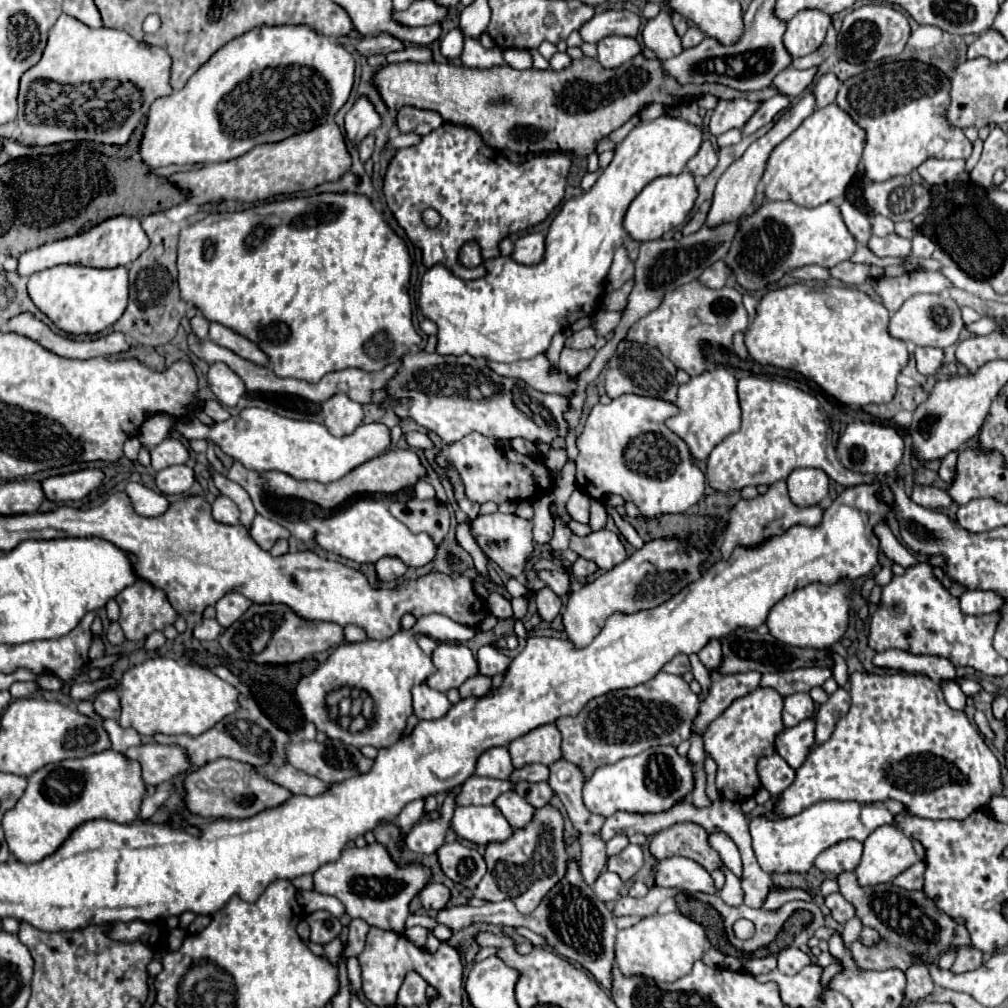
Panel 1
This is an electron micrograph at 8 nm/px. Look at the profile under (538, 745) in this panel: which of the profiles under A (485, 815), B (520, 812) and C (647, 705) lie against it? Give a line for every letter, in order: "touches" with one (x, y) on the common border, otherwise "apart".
A: apart
B: apart
C: touches (561, 738)

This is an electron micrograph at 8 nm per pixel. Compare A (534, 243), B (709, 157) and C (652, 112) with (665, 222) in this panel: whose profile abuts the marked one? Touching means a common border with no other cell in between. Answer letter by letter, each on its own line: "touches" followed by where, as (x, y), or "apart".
A: apart
B: touches (691, 173)
C: apart

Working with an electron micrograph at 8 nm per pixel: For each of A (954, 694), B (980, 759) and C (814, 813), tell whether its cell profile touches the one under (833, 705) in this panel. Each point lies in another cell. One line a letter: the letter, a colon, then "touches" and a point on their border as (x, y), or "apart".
A: apart
B: touches (838, 720)
C: apart

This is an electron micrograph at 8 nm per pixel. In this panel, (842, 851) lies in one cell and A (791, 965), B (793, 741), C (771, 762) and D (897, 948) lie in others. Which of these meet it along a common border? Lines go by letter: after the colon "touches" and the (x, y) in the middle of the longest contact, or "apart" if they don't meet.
A: apart
B: apart
C: apart
D: touches (845, 871)

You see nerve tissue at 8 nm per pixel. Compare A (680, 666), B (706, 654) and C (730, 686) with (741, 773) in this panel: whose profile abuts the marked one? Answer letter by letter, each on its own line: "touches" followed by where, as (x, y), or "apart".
A: apart
B: apart
C: touches (729, 705)

